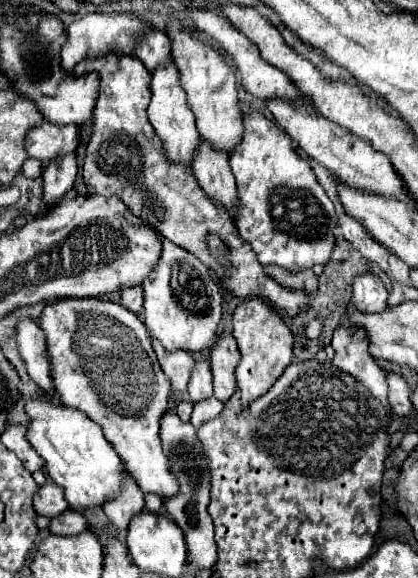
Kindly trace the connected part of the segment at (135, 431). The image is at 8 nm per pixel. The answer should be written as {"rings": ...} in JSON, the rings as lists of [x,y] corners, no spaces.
{"rings":[[[61,298],[45,306],[41,312],[41,326],[33,320],[21,320],[17,332],[19,352],[27,364],[31,380],[45,392],[55,394],[57,388],[63,404],[83,410],[93,422],[97,422],[103,428],[105,438],[135,476],[133,478],[125,468],[119,494],[105,500],[101,506],[117,534],[125,536],[129,520],[145,506],[143,492],[173,496],[179,490],[177,478],[171,474],[159,442],[159,422],[161,414],[167,410],[171,386],[151,348],[143,320],[119,302],[99,298]]]}

